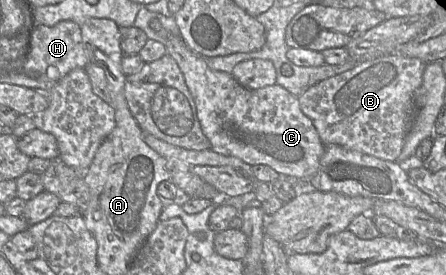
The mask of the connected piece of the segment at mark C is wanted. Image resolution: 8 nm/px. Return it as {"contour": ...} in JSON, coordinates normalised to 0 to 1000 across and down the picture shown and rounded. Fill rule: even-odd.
{"contour":[[[341,69],[336,98],[370,138],[372,189],[395,222],[413,276],[473,542],[531,571],[561,604],[601,600],[628,640],[668,655],[670,687],[686,673],[682,662],[715,615],[729,527],[697,433],[677,407],[668,356],[623,305],[583,324],[547,320],[520,269],[469,247],[457,207],[426,178],[406,131],[379,124],[357,69]]]}

